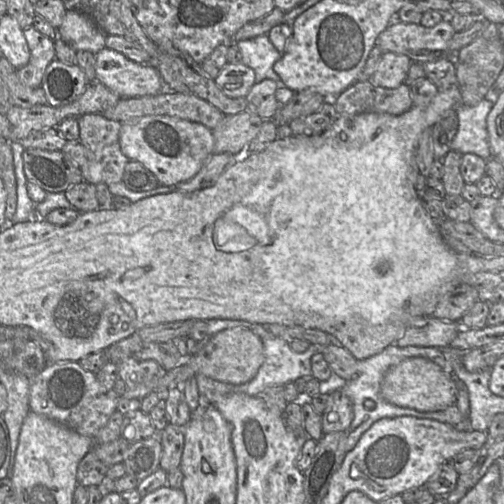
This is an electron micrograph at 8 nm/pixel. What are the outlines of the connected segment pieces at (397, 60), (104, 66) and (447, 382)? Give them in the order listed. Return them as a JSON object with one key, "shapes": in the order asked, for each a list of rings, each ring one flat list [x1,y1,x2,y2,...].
{"shapes":[[[384,52,369,81,374,86,396,88,405,82,412,62,405,54]],[[107,47,95,54,95,80,121,98,153,96,166,89,159,72]],[[413,357,404,359,386,372,381,382,381,395,396,406,435,412,456,404,457,387,454,379,438,364,423,357]]]}

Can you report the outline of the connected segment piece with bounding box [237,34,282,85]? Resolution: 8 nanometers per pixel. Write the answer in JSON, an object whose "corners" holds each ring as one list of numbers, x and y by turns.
{"corners":[[267,34,240,40,237,45,242,55,241,63,254,70,256,83,271,79,282,85,280,77,273,70,273,65,282,54,270,42]]}

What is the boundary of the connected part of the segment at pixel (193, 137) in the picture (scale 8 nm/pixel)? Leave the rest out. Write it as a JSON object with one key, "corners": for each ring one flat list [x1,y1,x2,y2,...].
{"corners":[[150,115,123,122,119,131,122,153,151,171,163,186,191,180,213,154,212,130,201,123,166,115]]}

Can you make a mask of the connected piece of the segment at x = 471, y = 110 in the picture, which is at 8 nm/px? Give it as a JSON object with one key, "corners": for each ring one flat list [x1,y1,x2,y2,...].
{"corners":[[484,98,474,106,462,103,456,108,459,124,450,150,461,154,473,153,485,160,495,159,487,130,487,117,494,104]]}

